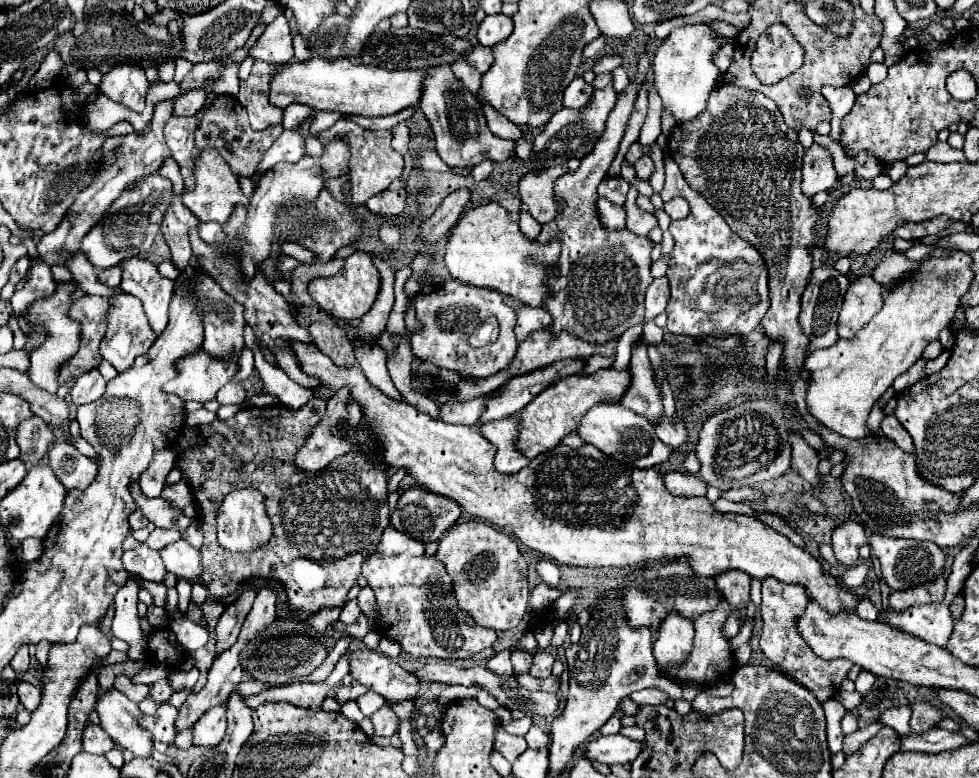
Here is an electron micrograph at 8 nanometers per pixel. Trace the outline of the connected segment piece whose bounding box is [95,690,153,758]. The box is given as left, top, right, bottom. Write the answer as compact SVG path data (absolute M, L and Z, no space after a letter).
M111 690L99 698L97 714L101 718L103 730L125 750L137 758L151 758L153 736L139 726L143 712L125 694Z

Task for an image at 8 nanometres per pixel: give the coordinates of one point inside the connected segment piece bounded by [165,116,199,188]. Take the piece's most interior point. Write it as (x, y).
(180, 132)

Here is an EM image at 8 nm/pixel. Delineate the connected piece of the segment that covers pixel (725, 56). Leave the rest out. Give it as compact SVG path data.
M719 36L717 40L719 40L721 46L719 46L717 56L713 58L713 64L717 64L717 68L719 68L721 72L725 72L725 70L729 68L731 60L733 60L733 44L731 44L731 40L725 38L725 36Z

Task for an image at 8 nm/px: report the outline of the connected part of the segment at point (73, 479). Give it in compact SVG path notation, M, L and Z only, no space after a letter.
M67 442L53 444L53 448L47 452L47 464L67 490L87 488L87 484L91 484L91 480L97 476L97 464L79 454Z

